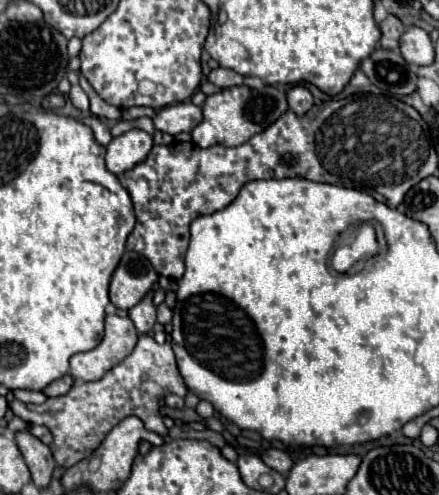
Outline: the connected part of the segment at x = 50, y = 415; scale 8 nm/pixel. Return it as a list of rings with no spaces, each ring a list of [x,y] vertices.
[[[142,334],[138,338],[138,344],[134,346],[132,354],[128,354],[124,360],[120,360],[104,378],[96,382],[76,382],[68,394],[48,398],[44,404],[24,404],[20,400],[10,402],[10,410],[14,416],[20,416],[32,424],[44,424],[54,434],[54,442],[50,444],[50,450],[54,454],[56,464],[70,468],[78,460],[90,456],[102,438],[126,416],[136,414],[144,426],[158,436],[166,436],[168,428],[164,426],[160,414],[158,414],[158,400],[168,394],[186,396],[188,388],[178,372],[174,352],[170,344],[156,344],[156,340],[148,334]]]

